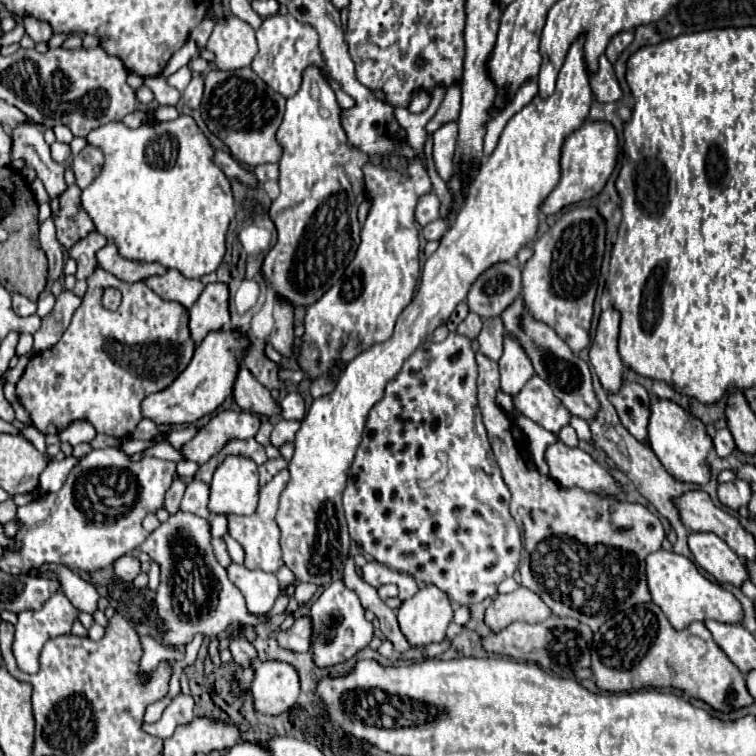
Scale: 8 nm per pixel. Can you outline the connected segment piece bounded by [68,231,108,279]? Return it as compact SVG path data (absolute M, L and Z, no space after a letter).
M92 231L92 233L88 233L86 237L78 239L78 241L68 249L68 257L74 259L74 261L76 261L76 267L78 267L76 279L86 279L90 273L94 273L94 269L96 269L96 259L94 259L94 255L96 255L96 251L98 251L100 247L104 247L106 243L108 243L108 241L106 241L104 235L100 235L98 231Z

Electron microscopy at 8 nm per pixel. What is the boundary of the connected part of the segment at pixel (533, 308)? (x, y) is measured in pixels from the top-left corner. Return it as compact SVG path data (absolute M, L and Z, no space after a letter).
M572 207L566 211L550 231L546 231L532 247L534 255L522 267L522 295L530 313L550 325L562 341L570 345L574 353L582 351L590 345L590 327L594 317L594 299L600 279L600 267L604 257L604 239L606 239L606 223L596 207Z

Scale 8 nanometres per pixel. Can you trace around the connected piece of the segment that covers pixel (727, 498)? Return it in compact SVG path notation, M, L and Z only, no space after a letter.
M734 479L730 483L718 485L718 499L722 505L730 509L740 509L748 505L750 497L752 497L752 489L750 489L750 483L746 483L744 479Z

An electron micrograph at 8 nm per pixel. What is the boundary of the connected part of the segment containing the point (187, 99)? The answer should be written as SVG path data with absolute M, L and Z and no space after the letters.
M192 73L192 81L190 85L184 89L182 99L190 109L198 109L200 101L202 101L202 91L204 91L204 77L198 73Z

